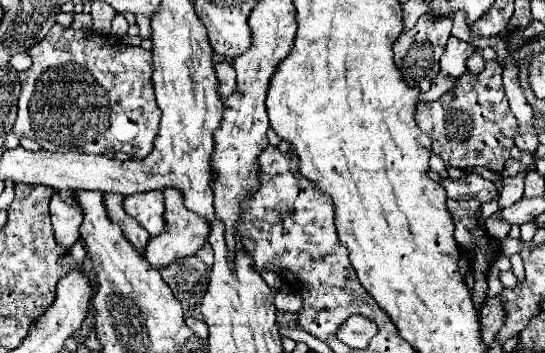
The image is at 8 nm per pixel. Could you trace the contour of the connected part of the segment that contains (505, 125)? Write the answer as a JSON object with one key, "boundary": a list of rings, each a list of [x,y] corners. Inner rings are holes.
{"boundary":[[[497,59],[487,61],[485,69],[477,75],[471,71],[463,73],[455,81],[453,89],[449,89],[441,99],[437,99],[433,103],[419,103],[417,111],[415,111],[415,121],[417,121],[419,129],[431,137],[433,153],[439,155],[445,165],[459,167],[459,169],[485,167],[485,169],[491,169],[495,173],[501,173],[505,163],[511,159],[511,149],[515,147],[515,135],[519,131],[517,117],[513,117],[513,113],[509,111],[505,87],[501,81],[501,65]]]}

